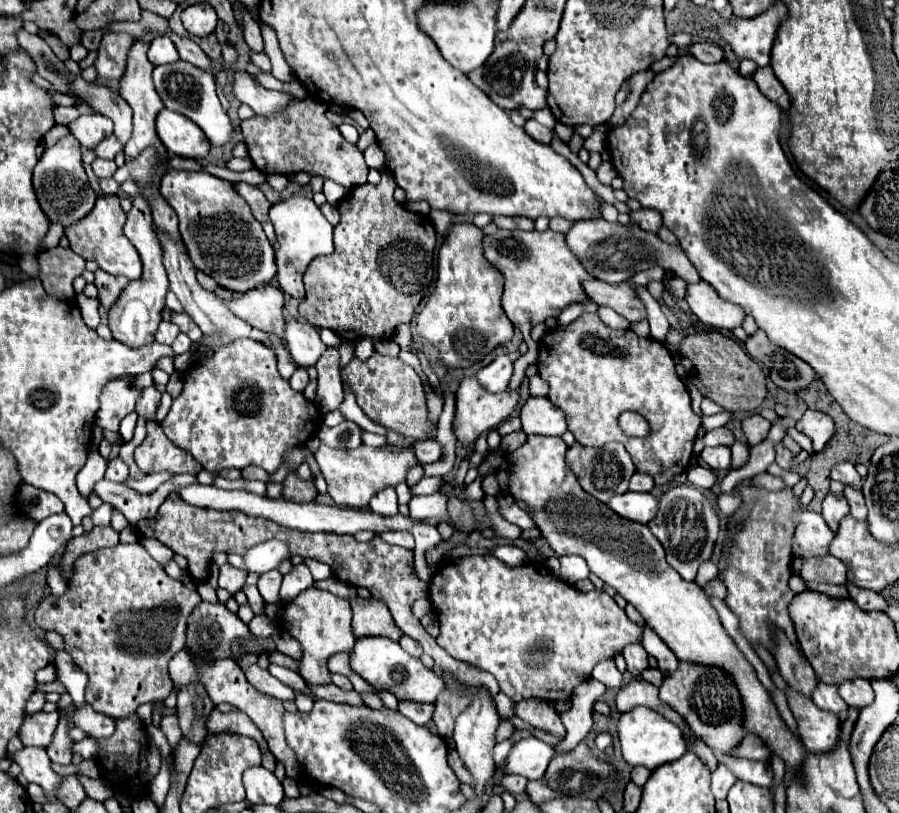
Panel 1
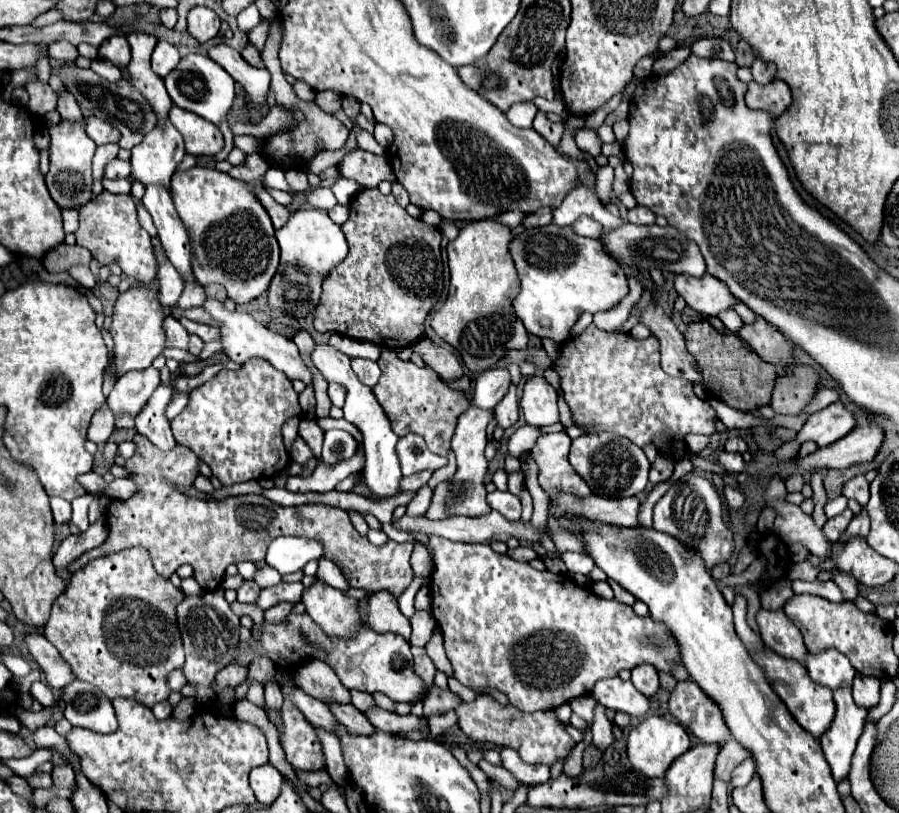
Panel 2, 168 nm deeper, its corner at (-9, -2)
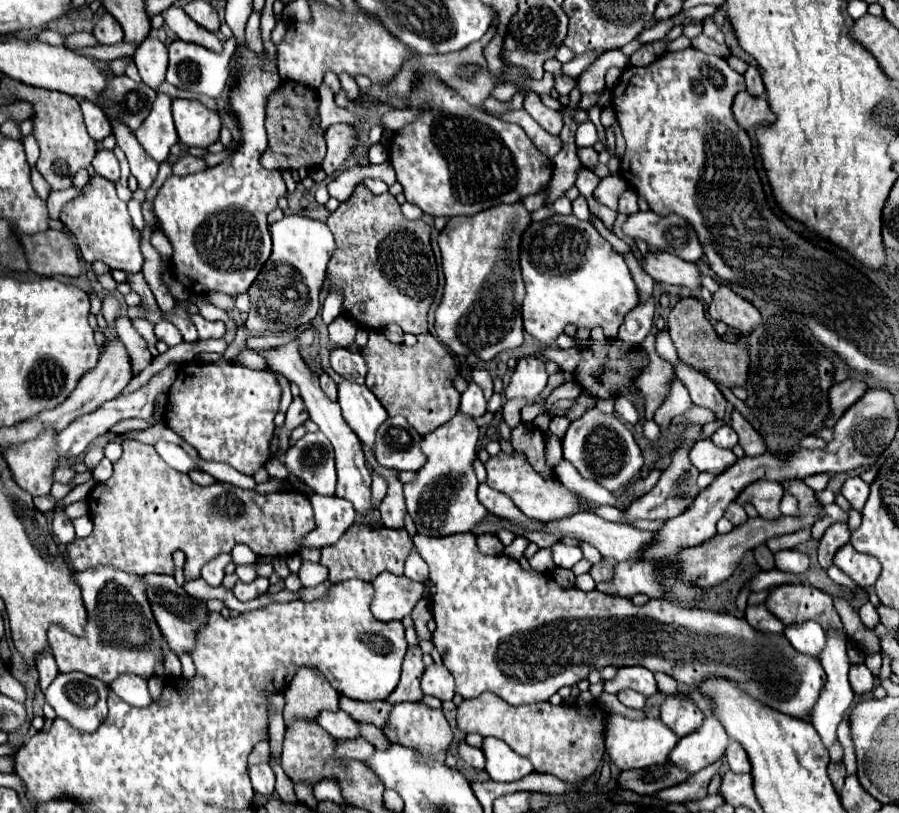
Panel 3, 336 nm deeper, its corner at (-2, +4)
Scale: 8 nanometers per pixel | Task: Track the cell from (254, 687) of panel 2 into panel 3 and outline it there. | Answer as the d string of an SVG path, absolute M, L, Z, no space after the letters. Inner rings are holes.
M269 739L259 742L248 757L248 766L258 763L268 763L270 759Z

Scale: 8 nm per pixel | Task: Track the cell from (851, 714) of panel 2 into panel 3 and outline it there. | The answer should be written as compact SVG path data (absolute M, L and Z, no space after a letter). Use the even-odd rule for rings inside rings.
M828 637L828 645L824 649L824 657L820 657L820 663L828 675L828 681L824 683L824 689L820 693L820 701L816 703L816 709L812 711L812 725L814 729L818 731L824 747L832 747L838 743L838 737L836 737L836 729L840 725L840 721L844 719L844 713L848 711L848 707L852 705L854 701L854 691L848 683L848 669L850 669L850 659L848 659L848 653L846 653L846 647L844 641L836 641L836 637Z

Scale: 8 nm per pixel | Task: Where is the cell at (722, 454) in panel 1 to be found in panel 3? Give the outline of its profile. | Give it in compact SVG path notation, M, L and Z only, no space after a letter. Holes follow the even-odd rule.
M710 439L696 441L696 445L690 451L690 461L698 467L698 471L710 471L720 475L730 465L736 463L736 455L730 449L716 447Z

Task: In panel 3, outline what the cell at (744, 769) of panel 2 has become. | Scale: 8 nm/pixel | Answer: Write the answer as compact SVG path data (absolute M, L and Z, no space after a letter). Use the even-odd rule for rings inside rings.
M732 741L726 749L726 759L728 759L728 765L734 773L750 773L750 761L748 761L748 755L744 753L744 747L736 741Z

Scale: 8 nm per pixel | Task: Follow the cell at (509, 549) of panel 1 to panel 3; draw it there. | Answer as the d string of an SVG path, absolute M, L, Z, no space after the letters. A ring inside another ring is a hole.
M538 549L538 553L528 559L528 563L530 563L530 567L534 571L540 571L540 573L552 573L556 569L556 565L554 565L552 555L548 553L548 549Z

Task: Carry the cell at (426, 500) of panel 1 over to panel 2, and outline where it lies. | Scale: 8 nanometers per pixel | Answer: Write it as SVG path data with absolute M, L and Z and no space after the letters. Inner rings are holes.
M425 485L423 489L419 487L415 491L415 495L413 495L413 499L407 503L407 513L405 515L409 515L409 517L423 517L425 511L429 509L431 495L433 495L433 491L431 491L429 485Z

